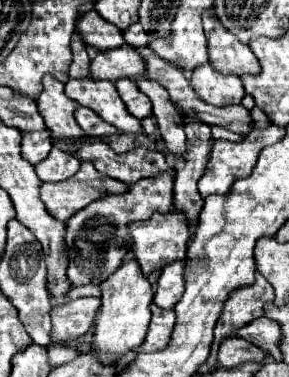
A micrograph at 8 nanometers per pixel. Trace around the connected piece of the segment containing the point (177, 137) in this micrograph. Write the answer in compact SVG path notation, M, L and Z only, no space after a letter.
M143 77L135 79L135 83L153 103L157 127L161 131L165 147L175 157L183 155L185 149L187 149L187 137L185 137L185 131L183 131L183 121L181 121L179 109L175 105L171 105L167 91L161 85L157 85L149 79L143 79Z

